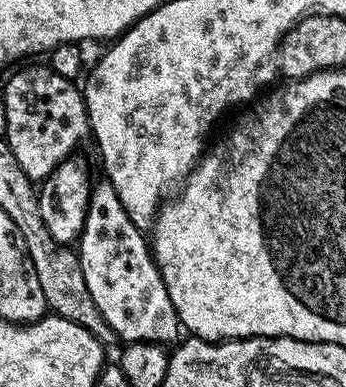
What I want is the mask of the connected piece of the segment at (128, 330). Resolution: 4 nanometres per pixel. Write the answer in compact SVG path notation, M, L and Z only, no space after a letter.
M107 179L98 180L89 196L87 222L79 241L83 276L91 297L106 318L107 325L122 341L142 340L172 345L182 335L181 319L167 294L161 270L153 259L150 241L146 233L131 222L127 210L123 210L123 202L119 202L115 186L111 186Z

